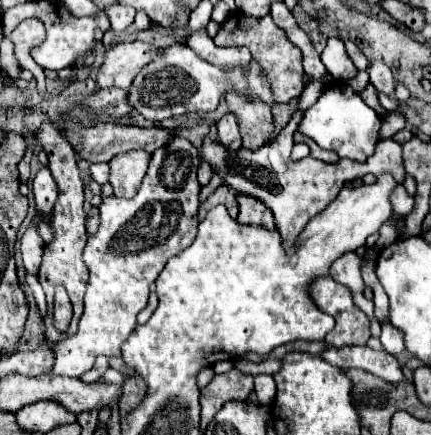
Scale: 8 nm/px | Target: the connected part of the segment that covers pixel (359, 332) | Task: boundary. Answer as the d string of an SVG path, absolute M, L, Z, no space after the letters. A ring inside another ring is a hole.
M331 277L319 279L311 287L311 297L321 311L335 317L335 329L325 337L329 345L345 347L367 343L371 337L369 317L353 305L351 293L343 285L337 285Z

